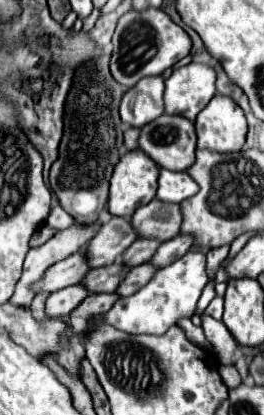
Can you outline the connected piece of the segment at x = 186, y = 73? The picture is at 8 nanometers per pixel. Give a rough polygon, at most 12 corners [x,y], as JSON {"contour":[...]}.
{"contour":[[201,63],[165,81],[165,113],[195,119],[215,95]]}

